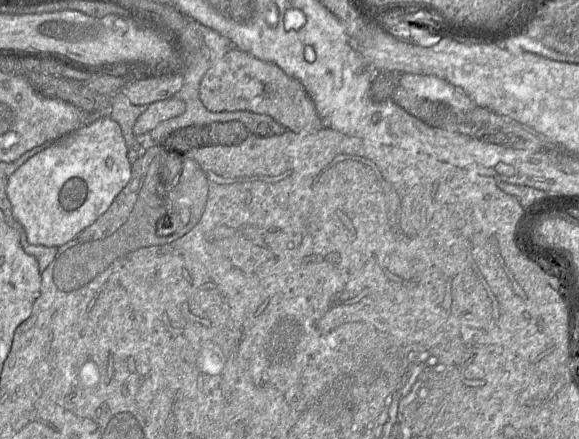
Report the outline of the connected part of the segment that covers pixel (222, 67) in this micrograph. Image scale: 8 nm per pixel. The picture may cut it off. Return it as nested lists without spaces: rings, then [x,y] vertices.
[[[232,46],[201,80],[199,96],[210,111],[245,110],[266,114],[287,130],[311,132],[325,126],[302,83],[274,63],[260,60]]]

